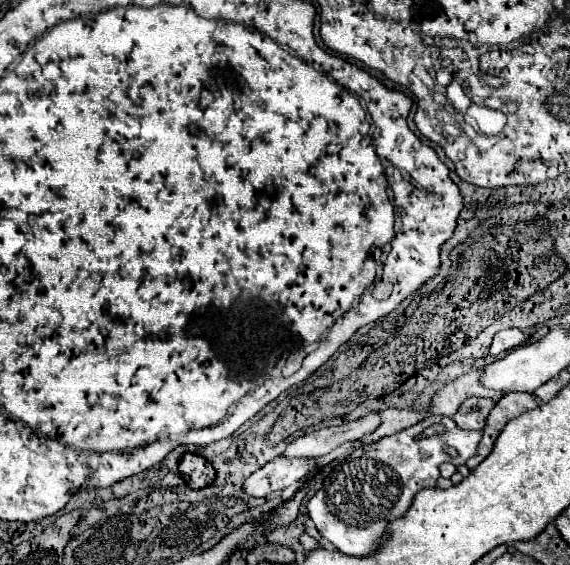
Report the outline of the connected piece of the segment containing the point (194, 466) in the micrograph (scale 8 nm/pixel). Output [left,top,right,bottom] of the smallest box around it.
[179,454,215,490]

